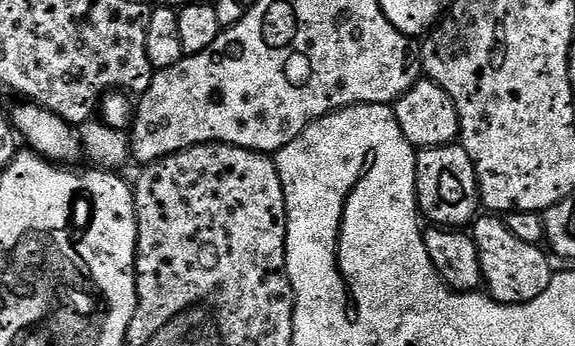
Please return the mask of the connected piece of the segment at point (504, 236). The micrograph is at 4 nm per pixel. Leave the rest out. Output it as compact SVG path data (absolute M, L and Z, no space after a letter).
M495 214L480 215L470 225L469 235L477 246L486 295L492 300L499 304L524 304L533 302L537 294L545 294L553 275L552 257L540 245L521 242Z

